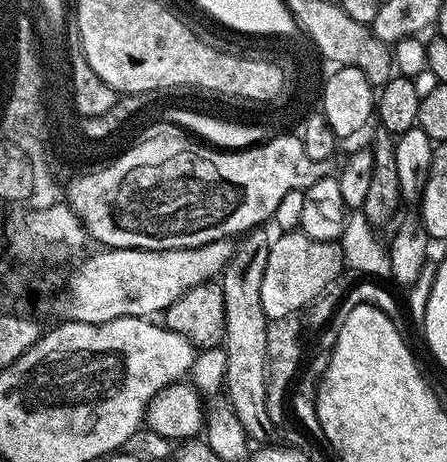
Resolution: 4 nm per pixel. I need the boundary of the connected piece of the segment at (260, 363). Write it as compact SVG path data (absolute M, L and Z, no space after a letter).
M264 228L250 229L234 244L233 254L227 267L221 272L219 284L223 287L223 303L225 304L225 384L224 392L229 392L228 404L235 411L243 431L257 443L269 443L274 440L275 423L271 415L267 415L267 399L265 398L265 356L267 355L267 327L270 320L263 311L263 271L267 271L267 255L270 238L265 238Z

